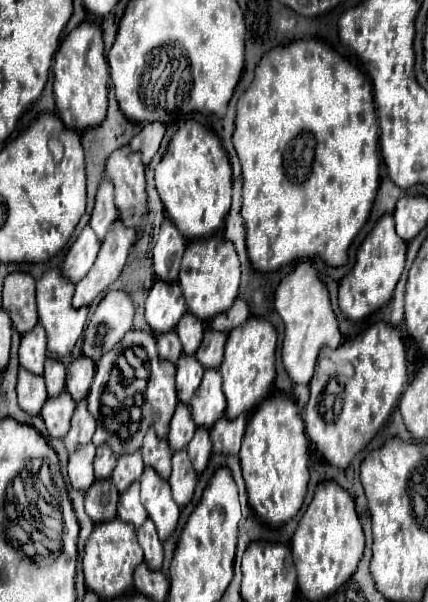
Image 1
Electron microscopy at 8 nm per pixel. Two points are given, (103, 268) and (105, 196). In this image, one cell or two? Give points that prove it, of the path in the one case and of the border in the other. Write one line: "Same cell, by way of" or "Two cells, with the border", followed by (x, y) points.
Two cells, with the border (101, 240), (104, 240), (106, 233), (112, 226), (112, 223), (118, 218)

